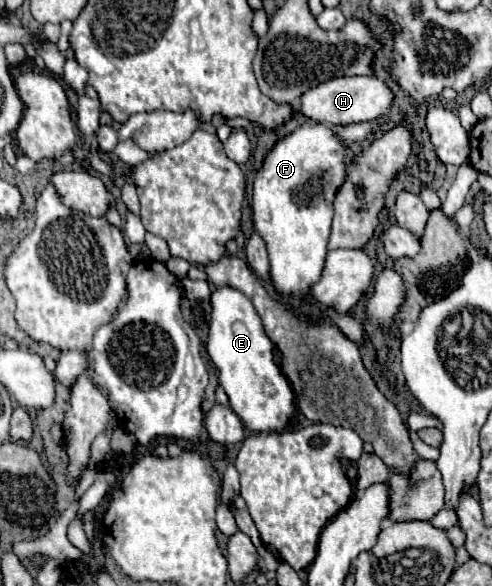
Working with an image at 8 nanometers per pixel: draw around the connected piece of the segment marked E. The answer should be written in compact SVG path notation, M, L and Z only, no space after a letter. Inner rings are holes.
M233 286L215 288L211 306L207 352L219 368L219 384L225 388L231 408L251 432L281 432L295 412L295 400L287 378L273 362L273 344L263 330L259 314L249 298ZM265 384L269 384L271 394L265 394Z

